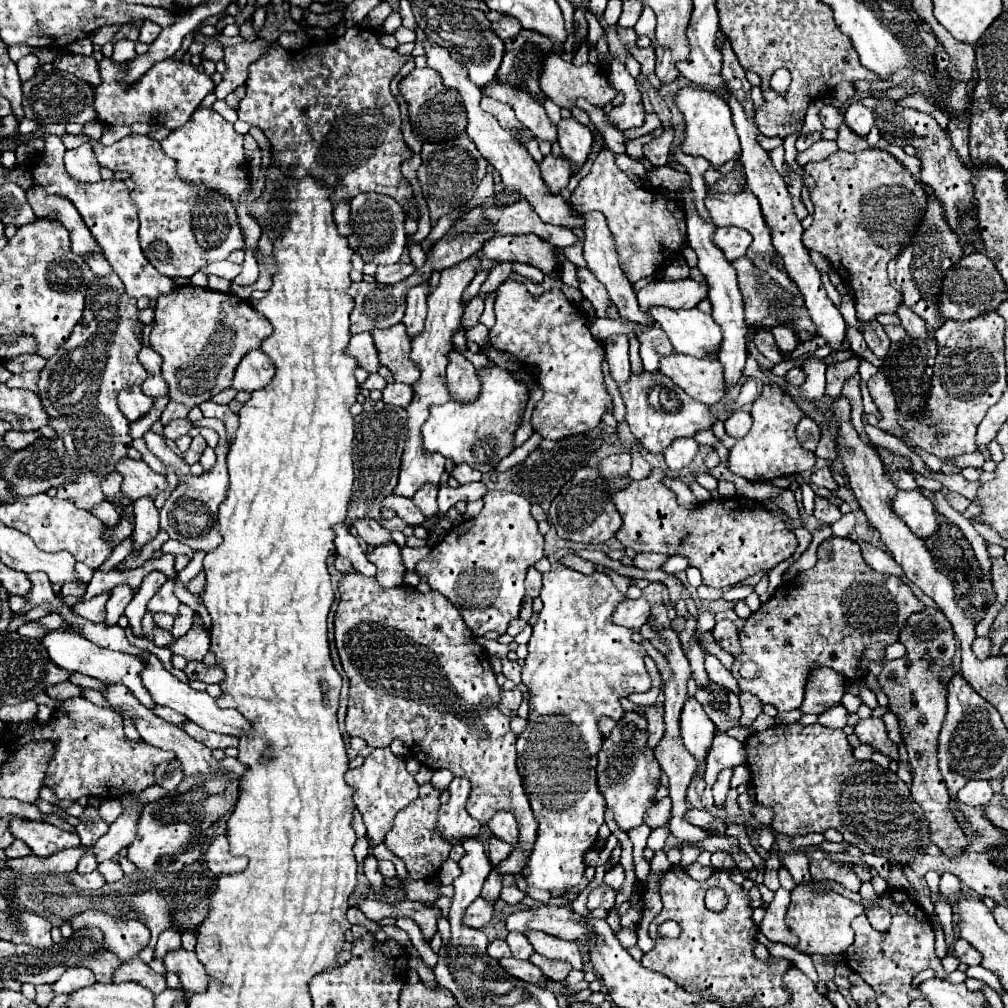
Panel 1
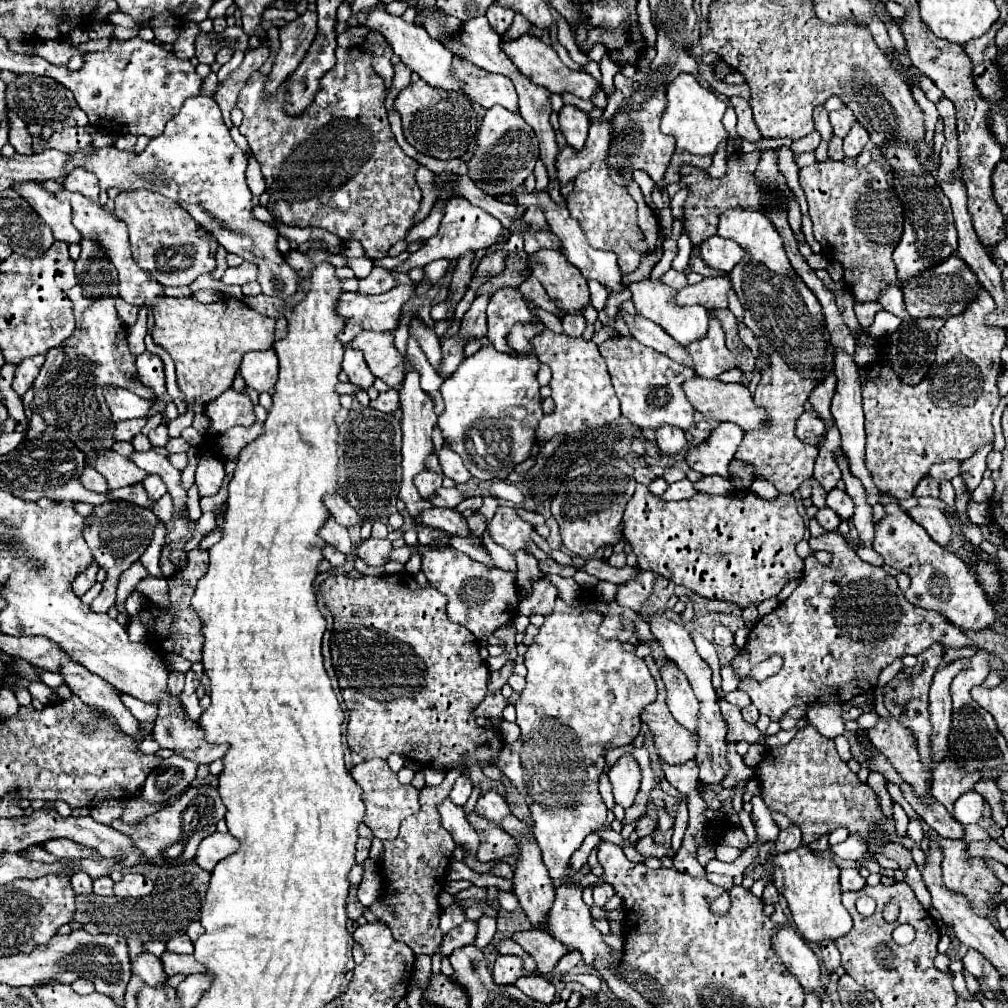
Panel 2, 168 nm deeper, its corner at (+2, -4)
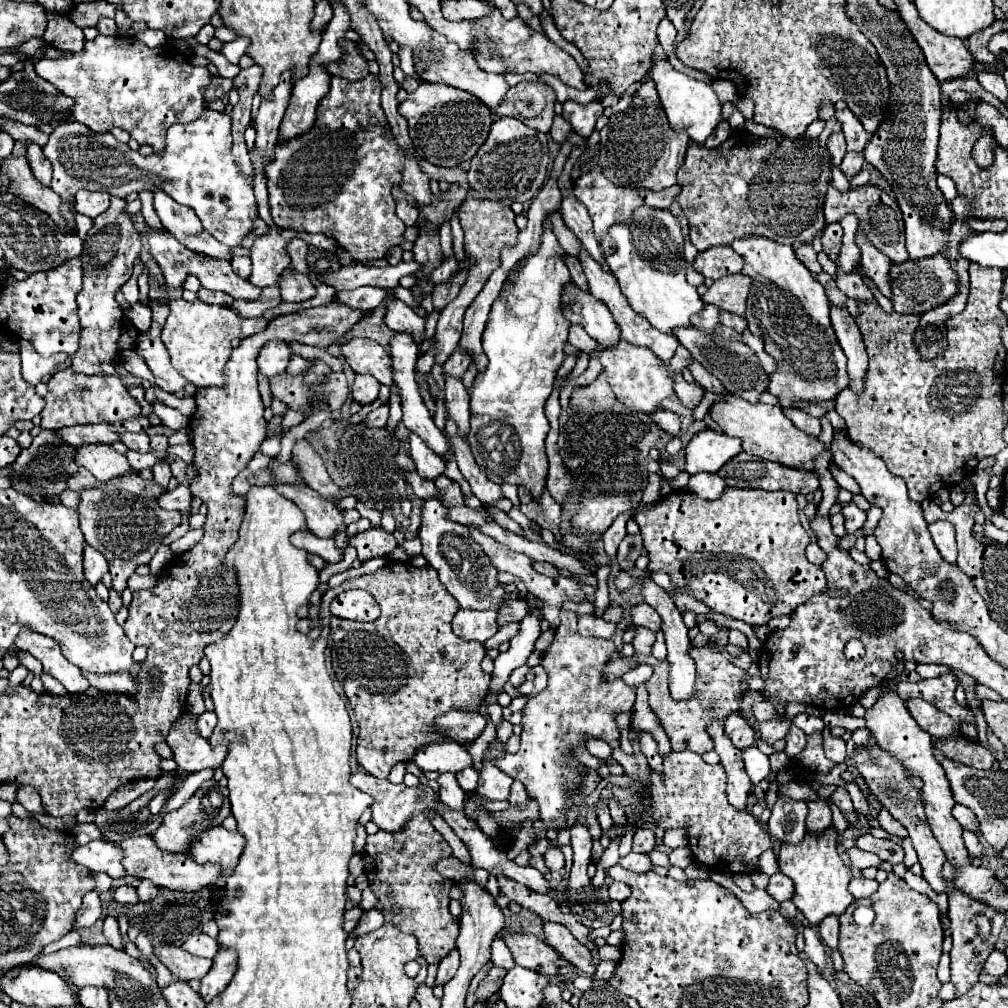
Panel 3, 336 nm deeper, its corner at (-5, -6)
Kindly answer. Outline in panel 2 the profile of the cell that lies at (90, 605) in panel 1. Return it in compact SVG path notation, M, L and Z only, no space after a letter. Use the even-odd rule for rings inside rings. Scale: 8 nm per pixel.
M114 501L110 505L98 505L92 513L92 517L86 519L86 529L84 529L84 539L88 547L94 553L94 559L100 567L106 569L106 581L102 583L100 595L92 601L90 609L94 613L108 613L108 609L114 605L114 589L118 583L118 577L122 569L128 569L150 545L154 525L158 523L158 517L144 507L138 505L126 505L122 501Z

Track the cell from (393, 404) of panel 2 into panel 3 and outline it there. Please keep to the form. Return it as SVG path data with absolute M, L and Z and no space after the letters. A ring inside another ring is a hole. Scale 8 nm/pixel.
M381 405L381 407L373 409L373 411L361 421L361 425L371 427L371 429L383 429L385 423L387 423L387 417L389 417L389 405Z

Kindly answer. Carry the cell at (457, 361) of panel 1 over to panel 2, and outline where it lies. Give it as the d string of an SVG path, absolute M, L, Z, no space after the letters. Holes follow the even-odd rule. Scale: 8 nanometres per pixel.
M412 321L410 331L414 331L414 335L418 337L418 341L420 341L420 345L422 345L422 351L426 353L426 357L428 357L430 365L432 365L436 371L440 371L442 351L440 351L440 341L438 341L436 333L434 333L432 329L424 327L424 325L422 325L422 323L418 323L418 321Z

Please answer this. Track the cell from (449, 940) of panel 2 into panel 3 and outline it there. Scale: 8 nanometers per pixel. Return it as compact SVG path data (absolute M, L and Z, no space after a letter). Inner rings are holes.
M453 949L439 965L439 973L437 973L437 979L433 985L445 985L457 971L459 967L459 955L457 955L457 949Z

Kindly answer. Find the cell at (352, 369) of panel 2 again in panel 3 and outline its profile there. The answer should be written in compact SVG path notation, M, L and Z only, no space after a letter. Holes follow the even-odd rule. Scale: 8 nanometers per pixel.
M357 375L351 387L351 397L353 401L361 403L361 405L369 405L373 401L377 401L379 395L379 383L377 379L369 379L367 375Z

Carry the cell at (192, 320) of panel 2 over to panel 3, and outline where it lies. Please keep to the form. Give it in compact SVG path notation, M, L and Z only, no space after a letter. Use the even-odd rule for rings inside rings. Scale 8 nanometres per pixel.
M175 299L169 301L169 319L163 327L163 343L171 355L171 365L191 383L197 387L221 387L223 385L223 373L225 363L231 355L231 341L251 337L253 333L259 333L267 327L267 321L263 317L257 319L243 319L239 317L231 307L219 307L209 305L203 301L183 301Z

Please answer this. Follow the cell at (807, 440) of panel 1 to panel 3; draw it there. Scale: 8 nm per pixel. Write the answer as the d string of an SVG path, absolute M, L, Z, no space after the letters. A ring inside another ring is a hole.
M793 407L783 409L783 413L791 419L791 423L793 423L797 429L801 429L801 431L805 431L805 433L809 433L809 435L819 435L819 433L821 433L821 425L819 425L819 419L817 419L817 417L811 417L811 415L807 415L805 411L793 409Z

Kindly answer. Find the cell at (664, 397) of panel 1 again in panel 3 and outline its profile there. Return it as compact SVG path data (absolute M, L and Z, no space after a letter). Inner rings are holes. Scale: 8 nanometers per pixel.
M577 325L569 327L569 343L587 355L589 355L589 347L591 347L591 355L597 355L597 359L603 367L603 373L607 375L607 383L613 389L615 397L621 403L625 403L629 409L635 409L639 413L651 413L653 409L659 407L661 399L673 395L673 381L667 377L667 373L683 371L689 365L689 357L691 357L689 351L683 345L679 345L669 363L669 369L665 369L665 367L661 367L661 363L657 363L657 359L653 359L653 355L649 355L649 351L645 351L643 347L633 347L631 343L625 343L625 341L621 341L619 347L597 351L595 341Z

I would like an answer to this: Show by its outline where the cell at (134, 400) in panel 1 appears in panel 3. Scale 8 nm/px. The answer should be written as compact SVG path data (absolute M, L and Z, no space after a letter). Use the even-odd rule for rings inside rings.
M71 367L55 371L47 381L45 409L41 411L41 427L57 431L69 425L81 423L115 423L141 415L139 403L123 387L121 379L115 375L83 375L75 373Z

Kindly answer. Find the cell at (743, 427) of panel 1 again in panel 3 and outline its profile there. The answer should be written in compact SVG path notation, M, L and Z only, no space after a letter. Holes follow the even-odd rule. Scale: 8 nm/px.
M703 429L693 435L685 447L685 471L695 475L699 471L717 473L731 457L741 453L741 441L725 433Z

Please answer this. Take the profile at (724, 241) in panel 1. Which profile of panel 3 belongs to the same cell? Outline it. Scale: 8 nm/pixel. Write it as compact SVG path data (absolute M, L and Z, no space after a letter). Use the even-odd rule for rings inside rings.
M715 247L703 253L697 253L693 261L693 269L699 271L703 277L721 279L729 273L741 273L743 259L731 247Z

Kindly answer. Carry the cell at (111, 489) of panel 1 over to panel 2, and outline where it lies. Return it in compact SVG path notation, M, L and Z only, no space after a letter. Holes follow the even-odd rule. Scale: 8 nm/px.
M86 467L84 473L82 473L82 485L90 491L98 491L98 493L106 493L108 491L108 483L106 483L106 477L102 477L96 469L92 467Z

